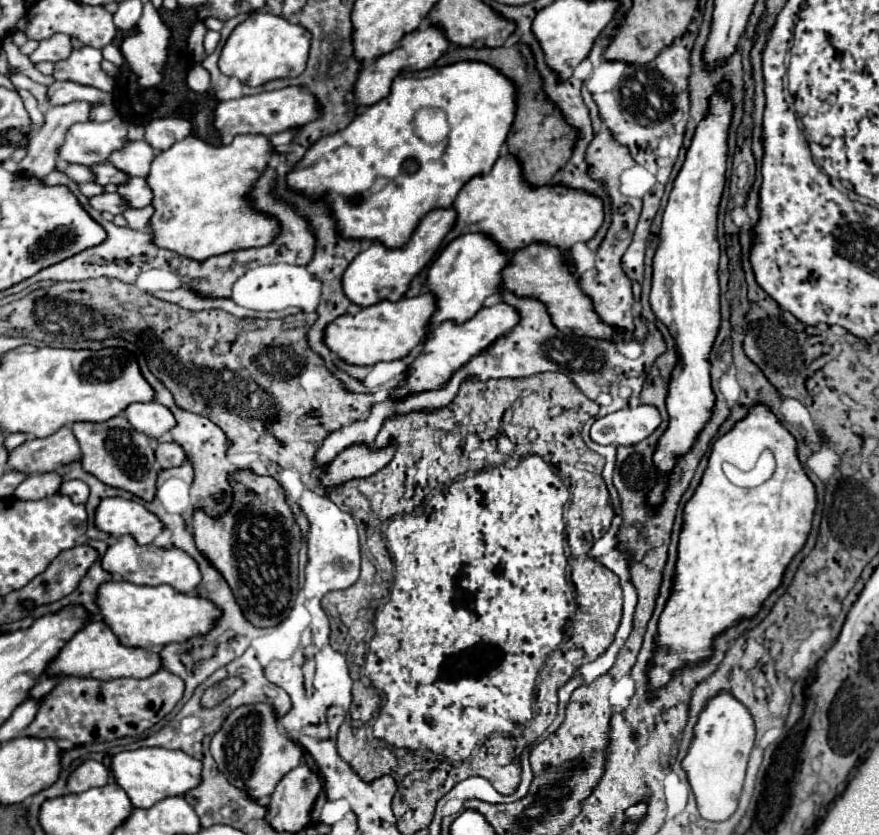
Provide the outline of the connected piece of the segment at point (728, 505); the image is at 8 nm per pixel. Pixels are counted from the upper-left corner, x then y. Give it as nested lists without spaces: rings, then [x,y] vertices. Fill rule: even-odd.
[[[752,407],[748,417],[738,421],[732,431],[714,443],[702,483],[686,503],[674,593],[660,617],[658,651],[650,667],[652,689],[668,683],[674,669],[712,655],[716,635],[738,623],[738,619],[758,613],[764,599],[780,585],[792,557],[804,547],[812,527],[814,507],[816,489],[798,461],[796,439],[768,407]],[[764,449],[772,449],[776,459],[776,471],[766,483],[744,489],[728,481],[722,463],[752,469]]]

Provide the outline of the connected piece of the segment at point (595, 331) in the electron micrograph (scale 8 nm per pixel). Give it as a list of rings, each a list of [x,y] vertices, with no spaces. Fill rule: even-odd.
[[[534,243],[516,251],[508,265],[502,269],[502,289],[512,291],[518,297],[532,297],[540,303],[546,303],[546,311],[550,311],[550,319],[554,327],[562,333],[574,333],[582,337],[596,337],[596,339],[610,339],[614,329],[602,323],[592,309],[590,297],[582,293],[578,287],[578,279],[568,271],[568,265],[562,259],[560,249]]]

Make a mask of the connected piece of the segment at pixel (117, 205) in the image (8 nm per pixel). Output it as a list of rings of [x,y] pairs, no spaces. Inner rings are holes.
[[[102,193],[102,195],[94,195],[94,197],[88,197],[88,203],[92,209],[104,213],[104,211],[110,211],[112,215],[118,215],[126,209],[126,203],[124,199],[118,195],[118,193]]]

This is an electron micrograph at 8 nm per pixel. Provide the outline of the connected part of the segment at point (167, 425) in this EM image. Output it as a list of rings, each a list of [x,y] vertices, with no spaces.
[[[156,401],[132,403],[122,415],[138,433],[144,433],[150,439],[162,439],[162,435],[176,425],[174,415]]]

